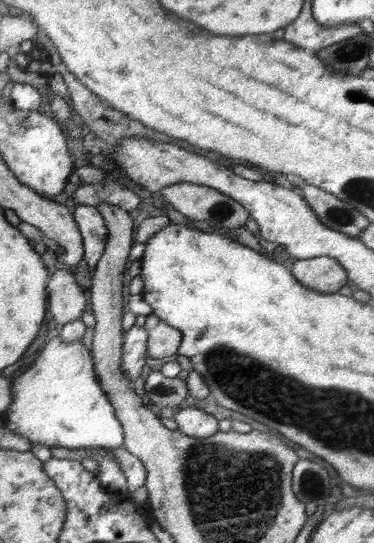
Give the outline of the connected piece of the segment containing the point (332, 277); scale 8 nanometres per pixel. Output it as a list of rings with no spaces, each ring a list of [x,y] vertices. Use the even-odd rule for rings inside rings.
[[[327,256],[298,260],[289,268],[302,285],[322,293],[334,293],[349,284],[345,269]]]

